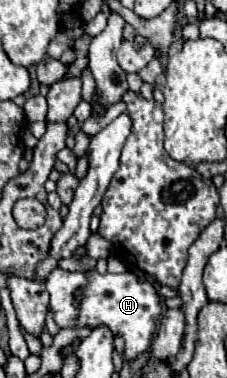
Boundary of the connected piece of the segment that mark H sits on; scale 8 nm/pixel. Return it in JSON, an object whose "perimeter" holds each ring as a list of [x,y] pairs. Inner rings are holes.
{"perimeter":[[[60,267],[46,277],[46,289],[50,293],[50,307],[54,311],[54,319],[58,327],[98,327],[108,325],[114,335],[122,335],[126,341],[124,359],[134,359],[138,353],[150,347],[156,319],[160,317],[160,295],[154,285],[146,281],[138,281],[132,271],[112,275],[104,273],[98,275],[96,271],[90,273],[68,273]],[[84,287],[84,297],[78,307],[74,307],[74,289]]]}

